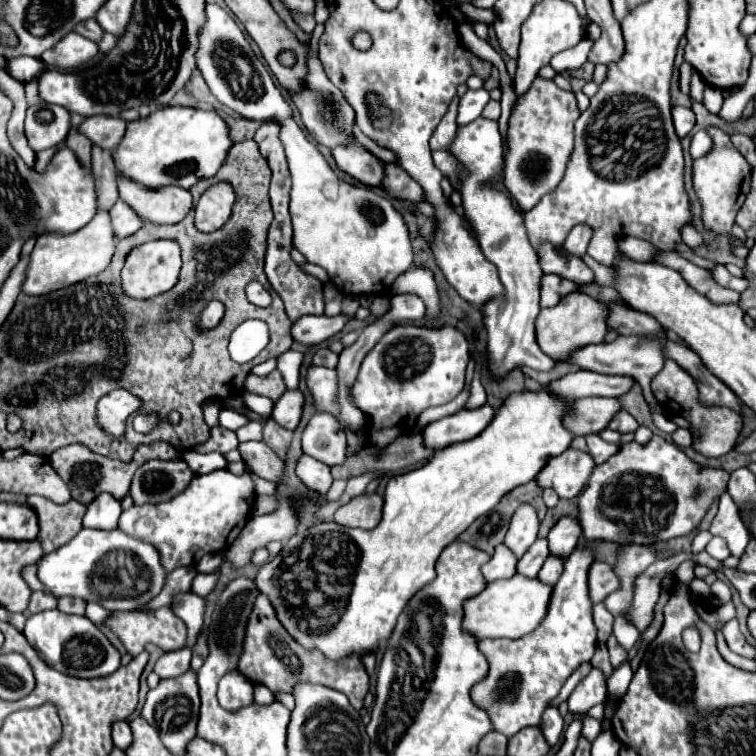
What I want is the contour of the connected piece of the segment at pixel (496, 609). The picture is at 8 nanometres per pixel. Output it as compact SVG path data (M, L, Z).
M515 574L507 580L497 580L493 584L487 584L487 588L469 598L465 608L465 620L463 626L471 634L481 638L521 638L529 632L533 632L543 618L547 616L549 600L551 600L553 586L541 582L539 578L527 578L523 574Z

